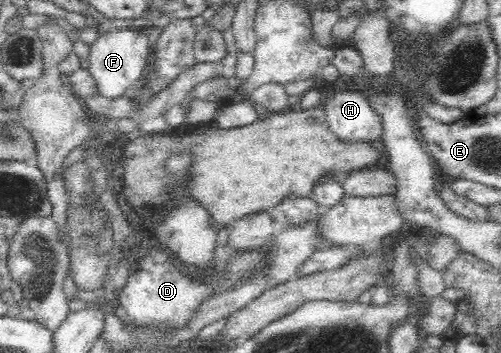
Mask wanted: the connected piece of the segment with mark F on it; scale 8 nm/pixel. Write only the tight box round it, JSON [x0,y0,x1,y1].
[88,25,154,98]

